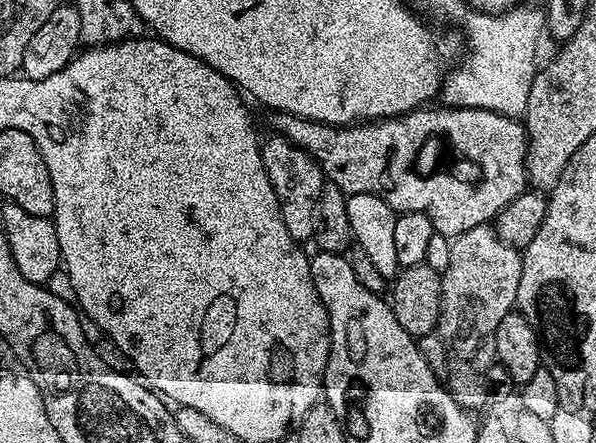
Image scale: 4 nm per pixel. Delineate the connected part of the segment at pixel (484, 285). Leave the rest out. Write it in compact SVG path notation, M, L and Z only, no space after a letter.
M489 225L468 228L468 232L452 239L449 246L450 251L446 254L446 270L441 271L440 316L436 331L448 352L448 368L444 385L456 400L456 404L462 406L463 411L478 412L488 402L486 377L488 368L496 364L498 357L496 332L500 328L500 320L504 320L504 316L508 316L518 304L522 255L519 247L509 246Z

